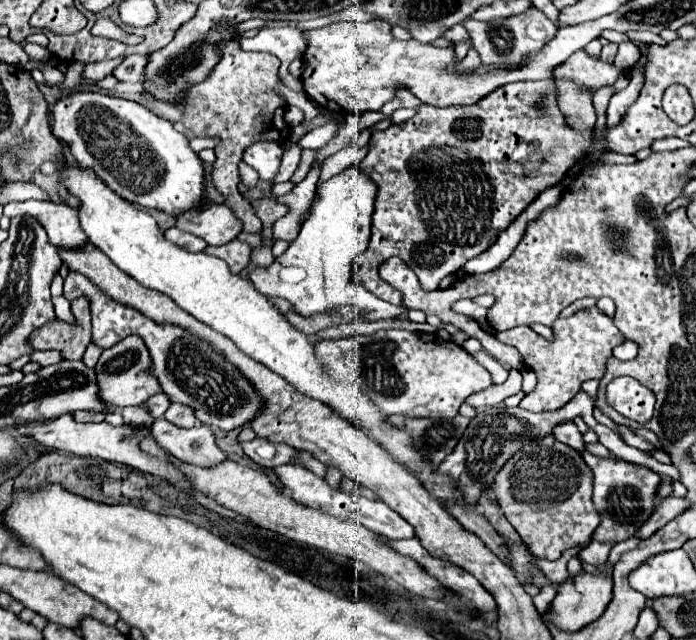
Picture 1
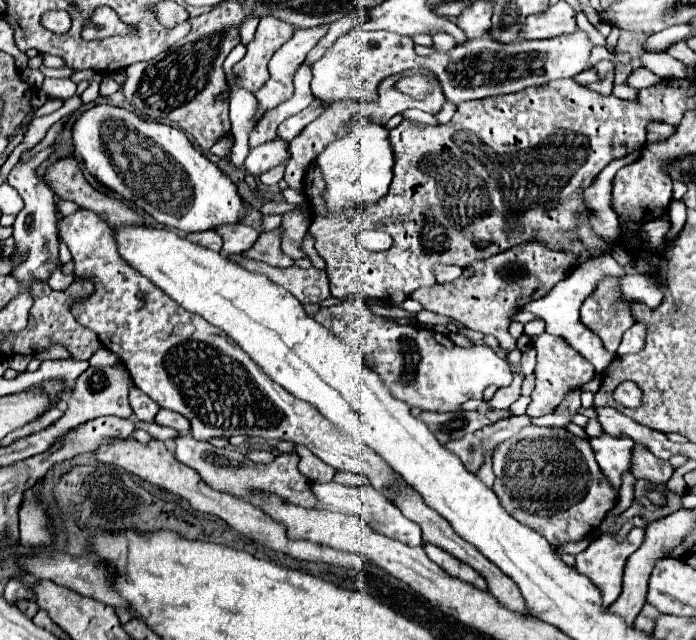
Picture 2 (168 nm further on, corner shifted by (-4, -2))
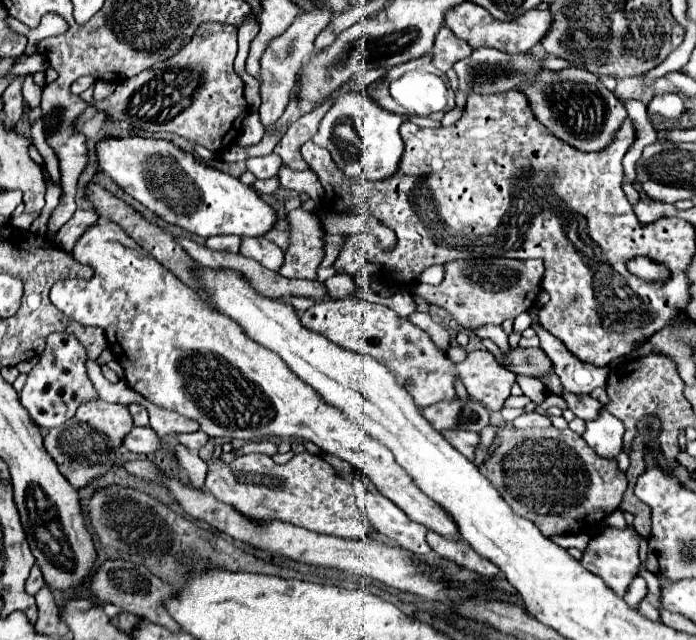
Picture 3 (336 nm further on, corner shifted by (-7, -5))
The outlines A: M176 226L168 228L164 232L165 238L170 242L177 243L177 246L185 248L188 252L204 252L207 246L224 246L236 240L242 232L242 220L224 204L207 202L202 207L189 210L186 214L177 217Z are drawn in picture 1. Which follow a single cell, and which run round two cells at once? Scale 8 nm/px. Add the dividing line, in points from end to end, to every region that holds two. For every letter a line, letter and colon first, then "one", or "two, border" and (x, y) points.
A: two, border (175, 227), (195, 233), (207, 245)

